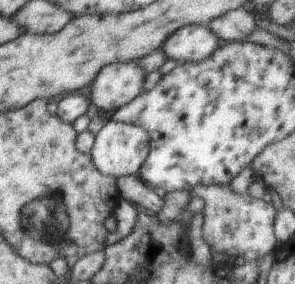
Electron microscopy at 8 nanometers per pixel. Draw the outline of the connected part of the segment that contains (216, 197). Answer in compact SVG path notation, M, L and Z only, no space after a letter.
M197 184L191 194L205 201L203 209L203 239L211 250L227 258L241 257L243 261L256 261L275 250L278 241L274 234L277 210L272 203L252 198L247 193L238 194L229 184Z

